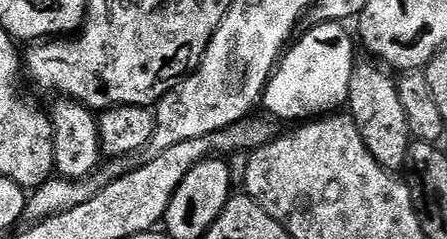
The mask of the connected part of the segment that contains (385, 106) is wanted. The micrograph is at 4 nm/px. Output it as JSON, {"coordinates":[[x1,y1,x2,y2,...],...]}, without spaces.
{"coordinates":[[355,62,352,69,352,81,348,85,346,98,348,114,353,119,368,153,376,157,376,161,385,171,398,173,406,166,408,149,412,142,408,117,405,116,404,105,400,102,395,76,389,70,379,66,377,62,366,62,370,63]]}

